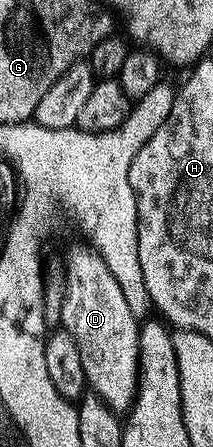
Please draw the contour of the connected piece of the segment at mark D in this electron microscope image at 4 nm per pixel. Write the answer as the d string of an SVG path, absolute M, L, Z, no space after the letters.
M81 243L75 244L65 259L65 300L61 303L60 326L69 331L75 345L79 345L79 361L83 361L86 384L110 409L125 413L137 395L139 319L131 305L127 305L127 297L123 297L115 273L107 269L107 261L92 247Z

